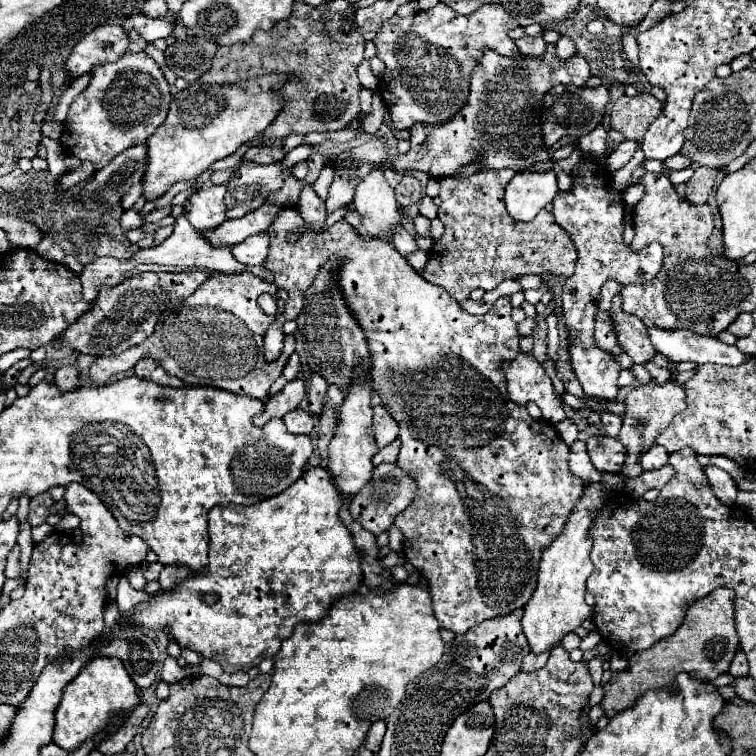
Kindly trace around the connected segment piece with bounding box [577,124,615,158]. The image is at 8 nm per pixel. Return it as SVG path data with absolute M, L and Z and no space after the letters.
M599 124L597 126L597 130L595 132L591 132L589 136L583 136L579 142L577 142L577 146L579 146L579 150L581 152L593 152L593 154L599 154L599 156L609 156L613 150L615 150L615 146L613 148L609 148L607 146L607 130Z

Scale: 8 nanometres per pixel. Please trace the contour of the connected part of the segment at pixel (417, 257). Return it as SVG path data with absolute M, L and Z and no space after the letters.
M417 250L417 252L413 252L413 256L407 258L407 262L409 262L417 272L423 270L423 266L427 264L427 260L429 260L429 256L427 256L427 252L423 252L423 250Z

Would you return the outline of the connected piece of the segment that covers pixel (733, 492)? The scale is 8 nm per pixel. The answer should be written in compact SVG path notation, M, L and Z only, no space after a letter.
M703 466L705 468L705 476L713 488L713 494L723 502L723 504L733 504L737 498L737 484L735 480L721 468L717 466Z

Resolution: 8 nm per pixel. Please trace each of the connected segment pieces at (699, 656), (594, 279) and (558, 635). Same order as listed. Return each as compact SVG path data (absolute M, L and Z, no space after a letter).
M717 588L709 596L697 600L689 610L681 624L681 628L657 642L653 648L637 652L629 658L629 664L621 672L613 672L611 682L603 686L605 698L601 706L605 708L605 716L613 718L615 714L629 710L635 706L637 698L645 694L645 690L669 688L675 684L675 676L679 672L687 672L697 680L713 680L721 674L729 672L731 660L739 650L739 636L735 630L735 596L731 588Z
M581 158L579 164L571 170L571 190L559 192L553 200L553 216L557 224L569 234L579 254L577 270L571 278L565 280L561 296L561 316L569 332L571 368L587 396L615 400L619 392L617 378L621 366L611 352L597 348L593 340L599 290L607 280L615 280L619 284L645 284L647 280L653 280L653 276L663 266L663 250L657 242L651 242L649 246L645 246L645 250L633 250L623 242L625 202L621 192L615 192L609 186L611 172L605 168L605 164L597 164L591 158Z
M585 484L583 494L579 496L569 520L565 522L563 532L543 550L539 562L537 588L529 602L525 604L525 612L521 618L523 632L529 640L531 652L545 652L561 642L561 638L581 626L583 620L593 616L593 608L585 604L585 580L593 572L593 562L589 558L593 540L589 528L593 526L593 518L599 516L605 502L609 500L607 488L603 484Z

